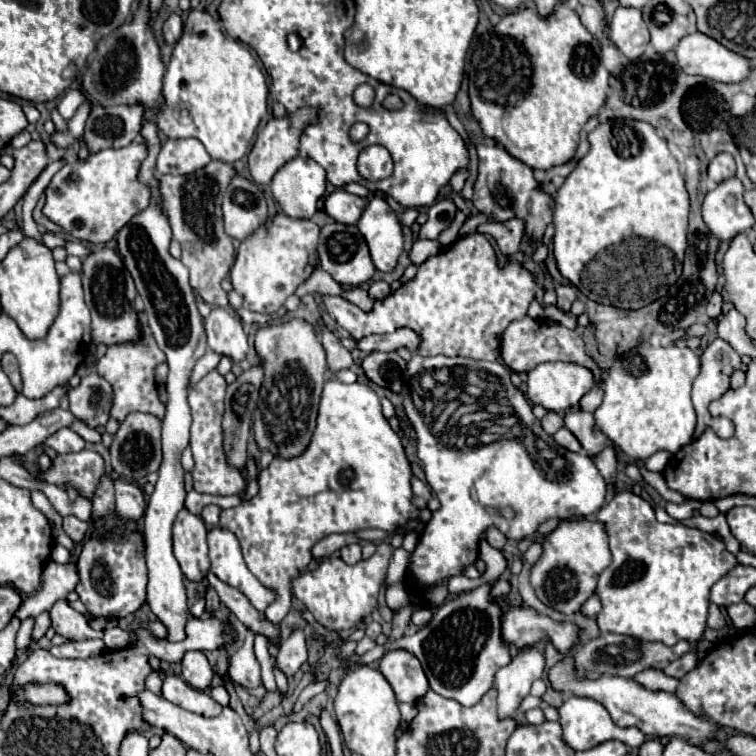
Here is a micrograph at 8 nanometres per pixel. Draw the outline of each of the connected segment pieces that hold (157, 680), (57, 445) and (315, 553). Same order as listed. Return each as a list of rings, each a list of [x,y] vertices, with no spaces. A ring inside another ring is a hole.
[[[152,670],[149,676],[145,681],[146,689],[150,690],[152,693],[162,697],[161,695],[161,687],[162,687],[162,679],[159,677],[159,673],[156,670]]]
[[[64,427],[64,429],[56,431],[54,435],[50,435],[44,441],[44,447],[50,447],[58,453],[72,453],[72,451],[82,451],[84,449],[84,439],[80,435],[76,435],[72,429]]]
[[[354,533],[331,534],[312,548],[312,556],[317,560],[329,557],[350,543],[360,543],[360,539]]]

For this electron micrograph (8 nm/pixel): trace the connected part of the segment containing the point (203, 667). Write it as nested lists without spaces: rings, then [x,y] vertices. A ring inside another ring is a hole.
[[[188,651],[184,655],[182,677],[190,687],[194,687],[198,691],[204,691],[210,687],[214,671],[212,671],[212,667],[210,667],[210,663],[202,651]]]

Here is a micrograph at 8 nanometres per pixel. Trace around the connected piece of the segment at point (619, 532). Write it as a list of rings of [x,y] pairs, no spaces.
[[[628,491],[616,493],[616,497],[596,513],[596,521],[606,527],[612,551],[612,563],[600,573],[596,589],[602,599],[602,611],[596,617],[600,631],[622,633],[644,641],[662,641],[666,645],[674,645],[682,639],[696,643],[706,629],[710,589],[738,565],[736,557],[714,535],[682,525],[658,523],[650,503]]]

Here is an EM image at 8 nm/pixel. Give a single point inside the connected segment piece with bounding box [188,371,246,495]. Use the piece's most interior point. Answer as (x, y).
(212, 474)

